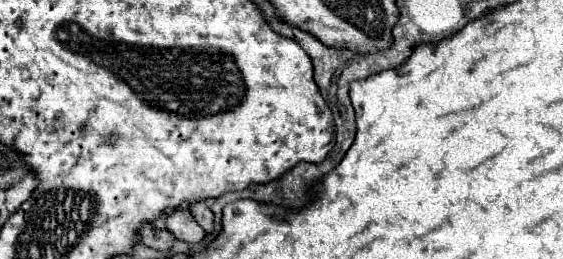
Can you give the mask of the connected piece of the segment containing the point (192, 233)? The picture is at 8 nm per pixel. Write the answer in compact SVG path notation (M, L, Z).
M173 209L169 215L167 215L167 221L165 221L165 227L177 237L177 239L183 239L183 241L189 241L189 243L197 243L205 237L205 231L197 225L195 217L191 215L189 209Z

